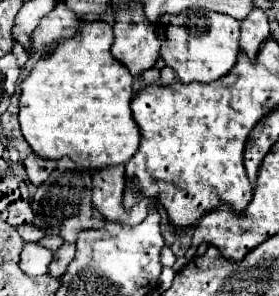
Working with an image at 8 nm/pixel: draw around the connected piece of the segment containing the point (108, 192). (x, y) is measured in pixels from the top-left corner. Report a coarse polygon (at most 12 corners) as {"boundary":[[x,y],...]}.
{"boundary":[[125,168],[93,172],[93,206],[107,222],[137,226],[149,198],[125,212]]}

